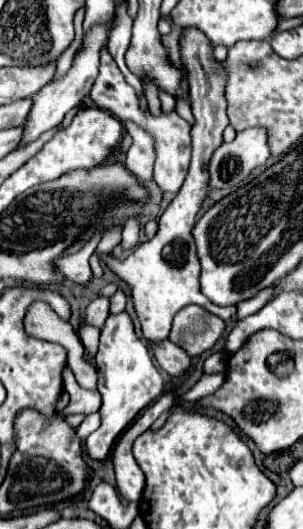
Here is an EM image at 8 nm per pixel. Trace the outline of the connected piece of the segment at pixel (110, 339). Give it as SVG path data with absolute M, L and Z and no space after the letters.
M127 311L109 315L99 339L99 351L95 355L95 365L99 371L99 393L103 397L103 405L99 409L101 427L91 433L85 441L85 451L93 461L107 459L113 449L117 437L133 423L133 419L151 405L157 397L163 395L163 377L159 375L145 341L139 341L131 315Z

